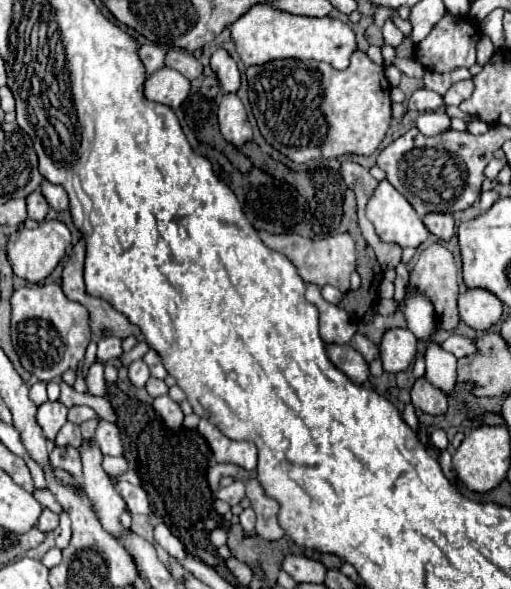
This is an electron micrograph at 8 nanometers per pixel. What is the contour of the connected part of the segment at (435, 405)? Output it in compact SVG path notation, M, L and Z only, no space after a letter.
M425 377L417 379L411 389L411 403L429 415L443 415L447 411L447 397L439 389L433 389Z

